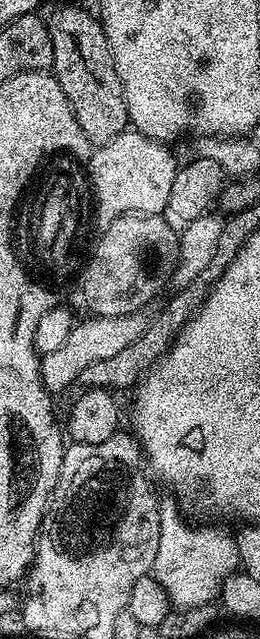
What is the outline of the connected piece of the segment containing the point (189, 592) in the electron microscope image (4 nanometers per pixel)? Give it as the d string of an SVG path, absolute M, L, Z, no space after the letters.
M161 500L158 551L154 554L150 575L162 583L177 609L211 605L219 598L220 589L230 574L241 568L236 538L232 535L227 537L220 529L187 525L183 516L185 514L175 500Z

